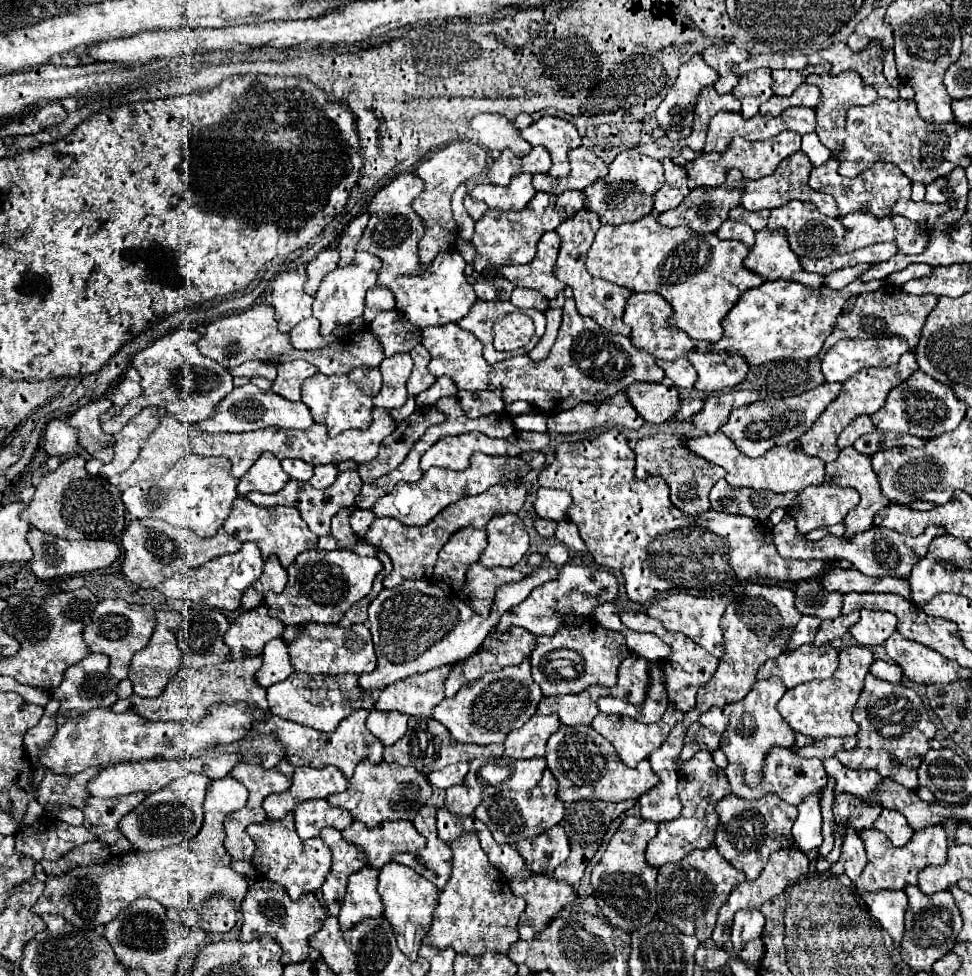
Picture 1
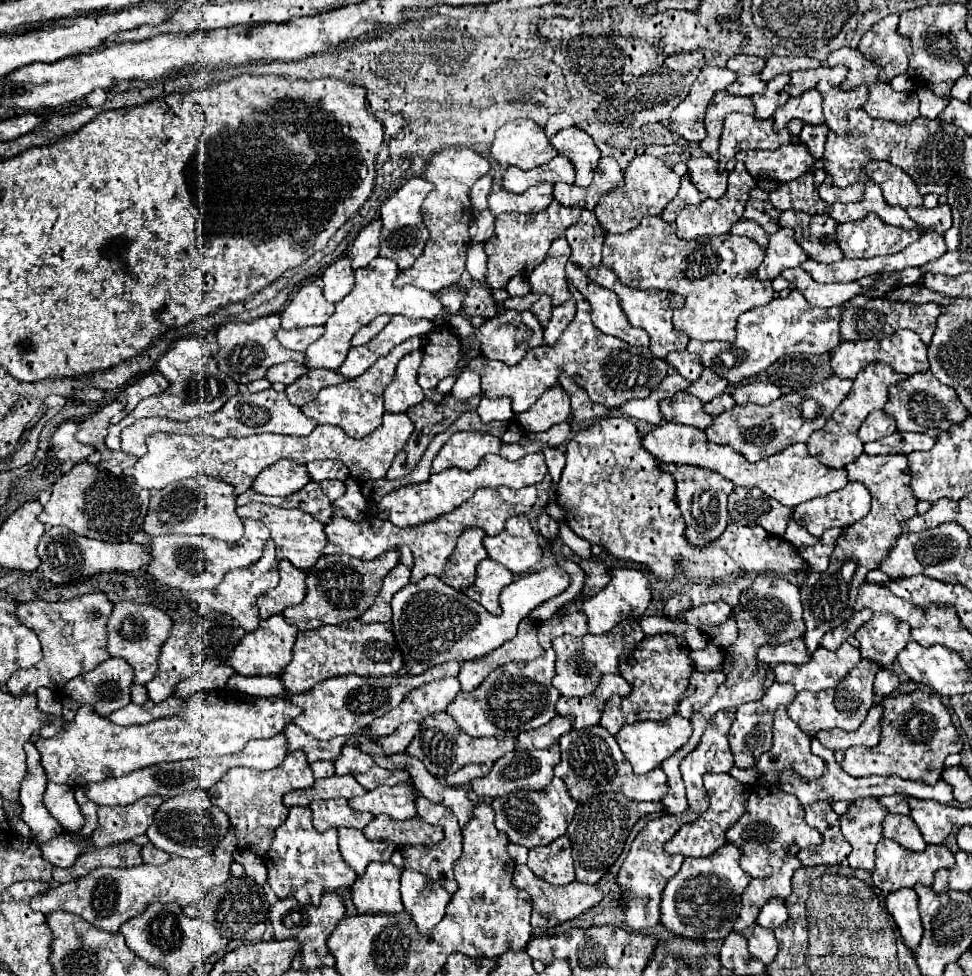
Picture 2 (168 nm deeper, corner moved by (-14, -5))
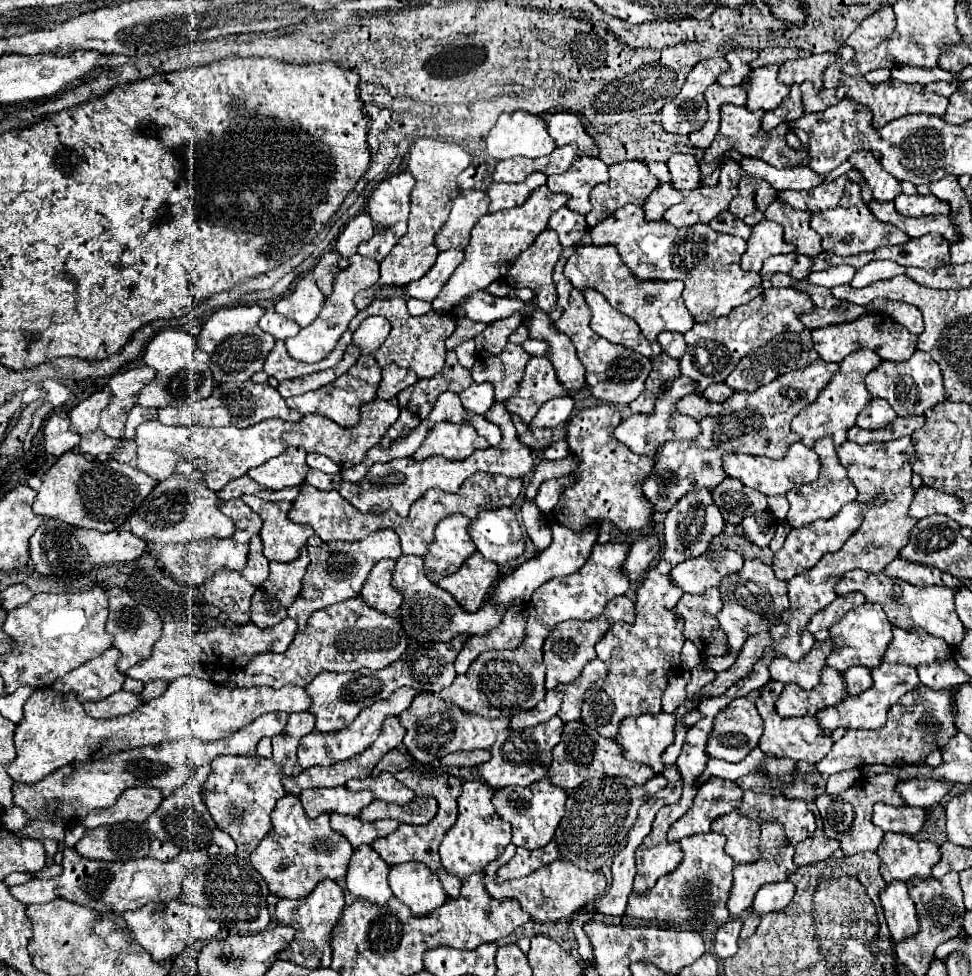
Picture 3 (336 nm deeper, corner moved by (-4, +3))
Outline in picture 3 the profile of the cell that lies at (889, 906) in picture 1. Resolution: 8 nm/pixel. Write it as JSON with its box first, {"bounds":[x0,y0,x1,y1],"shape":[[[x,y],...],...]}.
{"bounds":[880,882,918,944],"shape":[[[892,882],[880,892],[880,904],[884,910],[886,924],[890,928],[892,942],[898,944],[904,938],[910,938],[918,932],[918,914],[908,896],[904,882]]]}

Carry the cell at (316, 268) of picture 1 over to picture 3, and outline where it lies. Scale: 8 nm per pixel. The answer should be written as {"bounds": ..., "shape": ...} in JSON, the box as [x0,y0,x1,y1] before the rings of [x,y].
{"bounds":[312,250,340,296],"shape":[[[336,250],[326,252],[326,254],[318,260],[316,268],[312,270],[314,282],[318,284],[318,288],[320,288],[320,292],[322,292],[324,296],[328,296],[328,294],[332,292],[332,282],[334,282],[334,278],[336,278],[336,274],[340,272],[338,260],[340,260],[340,254],[338,254]]]}

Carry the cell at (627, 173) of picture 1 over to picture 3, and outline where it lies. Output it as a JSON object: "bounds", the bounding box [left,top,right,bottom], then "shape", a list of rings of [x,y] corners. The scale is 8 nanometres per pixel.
{"bounds":[586,160,658,228],"shape":[[[630,160],[610,166],[610,180],[594,186],[590,192],[592,210],[586,214],[588,226],[594,228],[596,220],[602,220],[624,204],[642,206],[658,184],[658,178],[652,176],[642,162]]]}

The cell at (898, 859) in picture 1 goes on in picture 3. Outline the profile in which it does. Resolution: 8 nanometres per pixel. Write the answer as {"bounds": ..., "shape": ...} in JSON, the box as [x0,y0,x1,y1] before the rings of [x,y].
{"bounds":[876,832,940,884],"shape":[[[888,832],[876,854],[882,858],[882,878],[886,884],[894,880],[908,882],[910,878],[930,878],[934,864],[940,860],[940,848],[928,840],[914,840],[906,834]]]}

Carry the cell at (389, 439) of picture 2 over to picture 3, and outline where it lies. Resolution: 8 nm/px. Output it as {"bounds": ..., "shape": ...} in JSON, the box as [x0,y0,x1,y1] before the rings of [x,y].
{"bounds":[134,398,400,490],"shape":[[[376,398],[370,404],[360,406],[360,424],[356,428],[344,428],[332,422],[326,416],[306,414],[300,422],[286,422],[286,420],[264,420],[248,428],[194,428],[194,426],[170,426],[164,424],[164,416],[168,410],[156,410],[156,420],[146,420],[136,428],[136,444],[138,456],[134,466],[142,472],[150,474],[154,480],[162,482],[174,472],[174,464],[180,460],[180,452],[194,456],[194,466],[202,472],[208,488],[220,490],[230,480],[244,476],[250,468],[264,464],[266,460],[280,456],[288,446],[304,446],[306,452],[318,452],[330,456],[340,468],[352,468],[354,464],[362,462],[366,452],[382,440],[386,430],[396,422],[400,410],[398,400],[380,400]]]}

